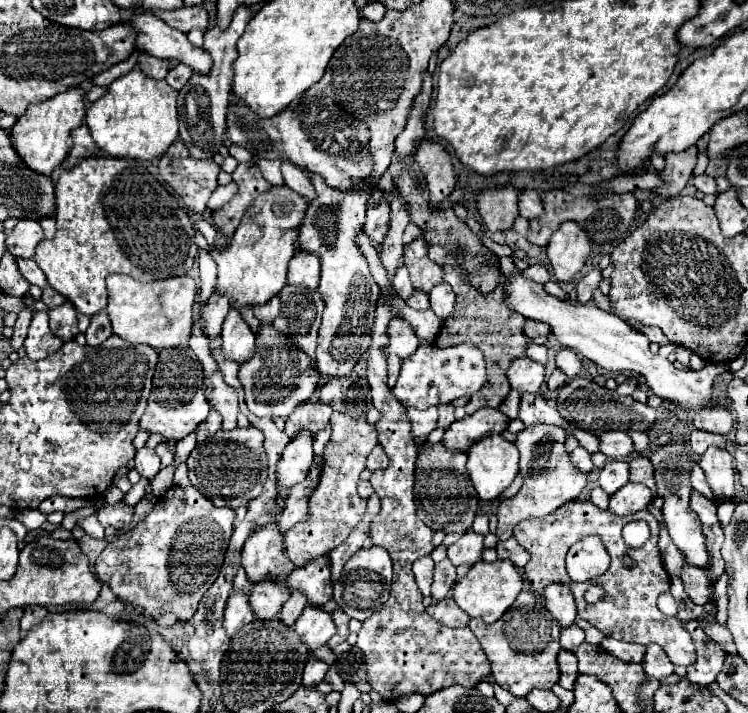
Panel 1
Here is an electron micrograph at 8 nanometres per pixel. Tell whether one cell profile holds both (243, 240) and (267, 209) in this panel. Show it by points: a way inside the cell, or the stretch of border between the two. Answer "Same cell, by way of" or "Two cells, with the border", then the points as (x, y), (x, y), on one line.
Same cell, by way of (252, 226)

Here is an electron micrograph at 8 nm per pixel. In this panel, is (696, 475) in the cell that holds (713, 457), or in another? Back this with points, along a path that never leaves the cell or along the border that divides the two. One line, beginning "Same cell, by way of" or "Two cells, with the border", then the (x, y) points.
Two cells, with the border (697, 460), (699, 467), (704, 471), (706, 482), (710, 485), (711, 491), (715, 494), (715, 501)

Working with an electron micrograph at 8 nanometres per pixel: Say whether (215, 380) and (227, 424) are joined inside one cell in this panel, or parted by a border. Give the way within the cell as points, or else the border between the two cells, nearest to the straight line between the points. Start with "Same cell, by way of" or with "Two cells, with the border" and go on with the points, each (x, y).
Same cell, by way of (221, 389), (224, 408)

